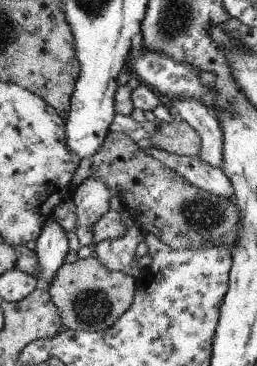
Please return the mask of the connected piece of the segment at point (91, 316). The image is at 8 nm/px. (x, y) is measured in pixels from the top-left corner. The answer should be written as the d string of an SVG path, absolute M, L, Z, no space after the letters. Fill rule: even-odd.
M92 254L87 258L77 259L73 263L62 264L46 290L64 327L70 331L89 329L93 332L99 332L108 329L130 307L135 286L132 276L108 271Z

